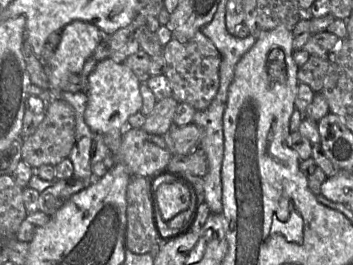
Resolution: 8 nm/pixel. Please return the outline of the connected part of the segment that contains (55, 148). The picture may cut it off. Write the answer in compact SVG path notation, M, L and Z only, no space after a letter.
M54 98L50 103L43 121L34 133L21 142L22 161L33 169L42 165L57 165L70 154L75 139L75 115L70 104Z

